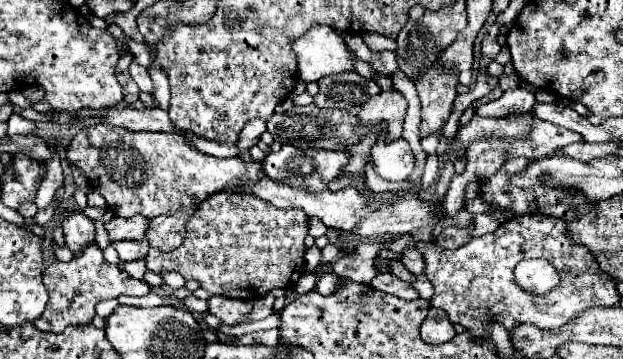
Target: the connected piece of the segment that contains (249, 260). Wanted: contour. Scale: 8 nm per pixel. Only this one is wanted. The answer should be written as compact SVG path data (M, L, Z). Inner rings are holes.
M210 194L188 222L186 238L174 252L150 248L146 268L150 272L178 272L184 280L198 280L204 290L228 298L256 300L272 288L294 286L304 274L304 236L308 236L302 210L278 210L254 194ZM294 238L300 242L294 242ZM292 240L292 242L290 242Z

